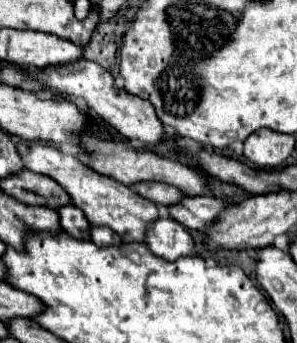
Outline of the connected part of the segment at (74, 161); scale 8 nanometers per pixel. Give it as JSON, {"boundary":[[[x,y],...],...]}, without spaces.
{"boundary":[[[30,144],[26,154],[22,154],[22,162],[28,170],[44,174],[56,180],[70,196],[72,204],[78,206],[92,226],[108,226],[112,228],[122,242],[144,242],[146,228],[152,220],[158,218],[158,208],[154,202],[138,196],[128,186],[116,182],[114,178],[96,174],[86,164],[82,164],[76,156],[68,156],[46,144]]]}

